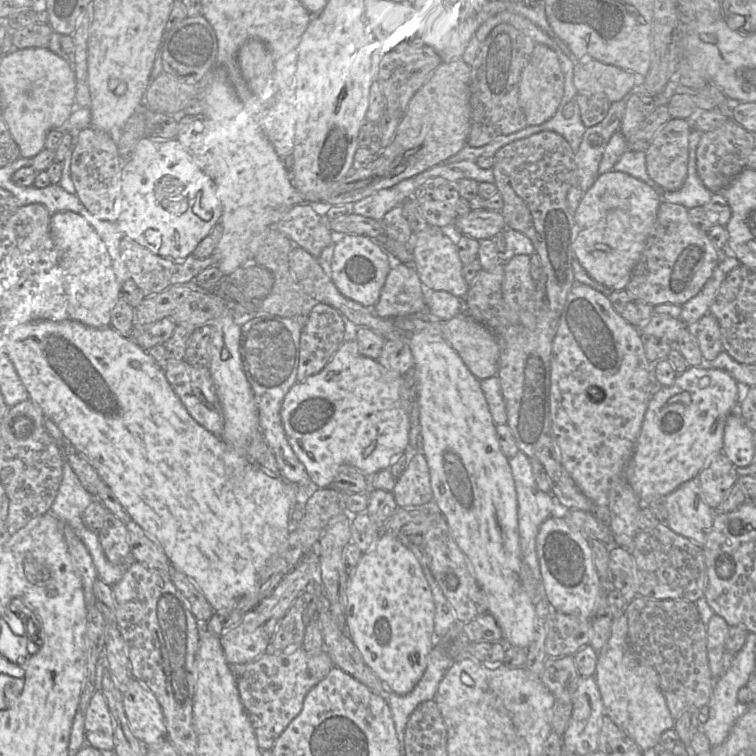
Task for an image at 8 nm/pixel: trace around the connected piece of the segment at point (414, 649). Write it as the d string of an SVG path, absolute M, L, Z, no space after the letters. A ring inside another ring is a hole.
M380 529L380 537L377 542L367 552L362 554L362 557L355 571L353 572L353 575L348 576L346 588L346 622L350 638L360 651L365 663L378 676L378 678L383 682L389 691L399 695L408 694L422 678L427 666L428 655L435 645L434 617L435 604L433 595L419 560L416 558L413 552L408 547L406 547L396 536L390 534L381 534Z

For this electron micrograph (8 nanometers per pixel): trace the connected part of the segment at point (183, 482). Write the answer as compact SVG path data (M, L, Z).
M66 317L62 320L32 318L4 333L4 353L23 383L29 399L35 402L56 424L64 437L95 468L100 478L115 495L132 521L156 541L173 567L191 579L203 593L214 612L232 608L244 594L253 591L268 559L277 552L288 537L289 517L296 503L306 504L318 489L313 481L293 483L285 478L272 478L254 466L244 456L237 454L221 438L199 425L186 411L165 378L159 362L132 338L116 331L112 326L91 327Z

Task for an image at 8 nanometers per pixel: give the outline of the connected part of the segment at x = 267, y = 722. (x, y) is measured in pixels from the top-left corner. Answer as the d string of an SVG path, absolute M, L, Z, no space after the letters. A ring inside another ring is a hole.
M302 646L278 654L264 653L246 663L245 672L236 677L236 685L261 750L272 749L277 738L302 710L308 692L325 678L333 666L325 650L308 654Z

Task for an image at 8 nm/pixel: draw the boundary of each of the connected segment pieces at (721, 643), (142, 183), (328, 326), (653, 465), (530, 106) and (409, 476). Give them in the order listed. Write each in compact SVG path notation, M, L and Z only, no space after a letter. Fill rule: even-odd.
M714 614L707 626L707 654L713 679L720 677L722 657L725 653L725 644L729 635L730 626L719 615Z
M144 137L125 159L122 174L122 209L115 222L122 233L150 251L168 258L190 255L200 238L210 234L217 221L214 185L205 171L193 160L191 153L177 140L152 141Z
M315 302L299 337L297 381L318 373L344 341L344 316L328 304Z
M689 366L677 375L671 386L658 386L653 393L625 477L643 505L665 498L700 471L716 454L722 452L728 416L738 410L743 386L718 368ZM689 392L690 404L682 404L678 394Z
M537 43L518 79L518 101L526 125L541 124L549 119L559 106L563 91L564 76L556 52L546 44Z
M424 454L411 458L393 489L398 507L416 507L433 501L430 472Z

